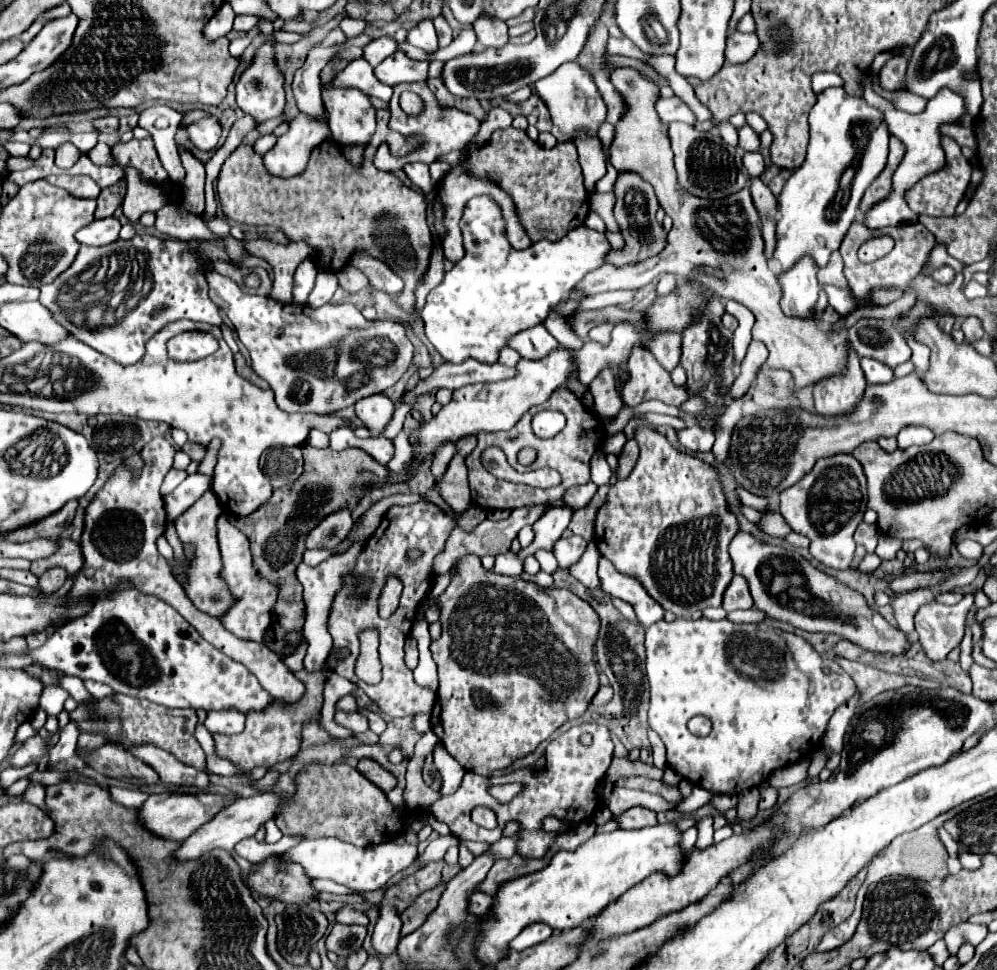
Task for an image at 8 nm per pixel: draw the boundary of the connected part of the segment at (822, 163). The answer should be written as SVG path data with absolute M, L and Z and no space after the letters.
M830 87L818 95L818 103L812 107L810 113L810 145L808 145L806 161L802 163L802 167L798 167L792 173L792 177L786 181L778 197L780 221L776 225L778 245L774 251L774 259L782 263L782 269L788 269L788 265L804 257L804 253L812 253L814 261L820 267L828 263L830 253L840 247L840 241L844 239L846 231L856 219L858 205L864 191L886 167L888 139L890 139L890 131L884 113L878 111L876 107L870 107L862 97L848 95L840 87Z

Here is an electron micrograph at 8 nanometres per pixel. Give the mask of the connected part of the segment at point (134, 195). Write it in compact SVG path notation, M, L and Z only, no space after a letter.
M128 173L128 189L122 201L122 213L130 223L138 223L142 213L156 213L164 207L164 189L156 189L156 185L144 185L136 173Z

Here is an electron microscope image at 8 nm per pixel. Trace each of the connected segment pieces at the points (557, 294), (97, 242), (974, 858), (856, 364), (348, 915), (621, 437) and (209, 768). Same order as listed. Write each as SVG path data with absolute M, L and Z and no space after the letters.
M488 195L472 197L466 203L464 215L460 219L460 231L464 237L466 255L444 275L442 283L430 291L426 307L420 313L426 325L426 337L436 347L436 351L442 355L444 361L462 363L466 359L476 359L484 363L496 363L496 351L506 345L508 337L524 329L530 329L534 325L540 325L544 317L548 317L550 311L562 299L566 299L566 295L582 281L586 273L598 269L604 263L604 255L610 249L610 243L604 233L580 225L560 241L554 243L538 241L524 251L516 251L508 243L504 219L500 217L502 217L500 205Z
M106 217L106 219L96 219L92 225L86 225L76 233L76 241L80 245L88 247L104 247L110 245L118 239L120 233L120 221L116 217Z
M966 851L958 853L958 861L966 869L978 869L980 867L980 857L978 855L972 855L972 853L966 853Z
M852 349L852 357L848 357L848 373L844 373L844 377L832 377L832 381L820 381L820 385L814 385L816 413L824 417L852 413L852 409L862 401L866 387L860 359Z
M342 907L336 913L336 921L338 923L346 923L346 925L368 925L368 917L352 907Z
M620 431L620 433L610 435L610 437L604 441L604 447L602 447L602 449L604 449L604 453L612 453L612 455L620 457L624 445L626 445L626 435Z
M208 755L208 757L206 757L206 773L216 773L216 775L234 775L234 773L240 773L240 769L236 769L230 761L224 761L222 757Z

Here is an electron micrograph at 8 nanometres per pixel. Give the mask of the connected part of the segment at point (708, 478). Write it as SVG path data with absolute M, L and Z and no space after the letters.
M638 429L636 441L640 445L640 459L634 471L610 487L608 499L596 515L594 543L600 555L610 559L622 573L636 573L648 593L676 617L690 617L694 611L720 607L722 595L734 577L728 545L738 533L738 521L728 509L716 471L700 459L680 453L664 435L652 429Z

